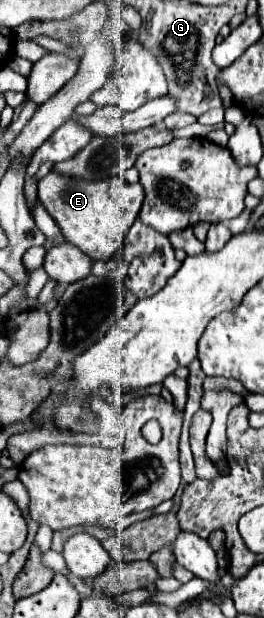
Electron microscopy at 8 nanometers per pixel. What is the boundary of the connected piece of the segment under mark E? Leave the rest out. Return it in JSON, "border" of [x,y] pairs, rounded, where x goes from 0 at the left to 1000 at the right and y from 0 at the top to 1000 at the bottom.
{"border":[[[189,277],[144,293],[144,322],[220,361],[258,393],[288,396],[356,422],[409,422],[455,403],[477,374],[523,351],[530,332],[545,325],[545,306],[530,296],[477,296],[462,283],[333,293]]]}

